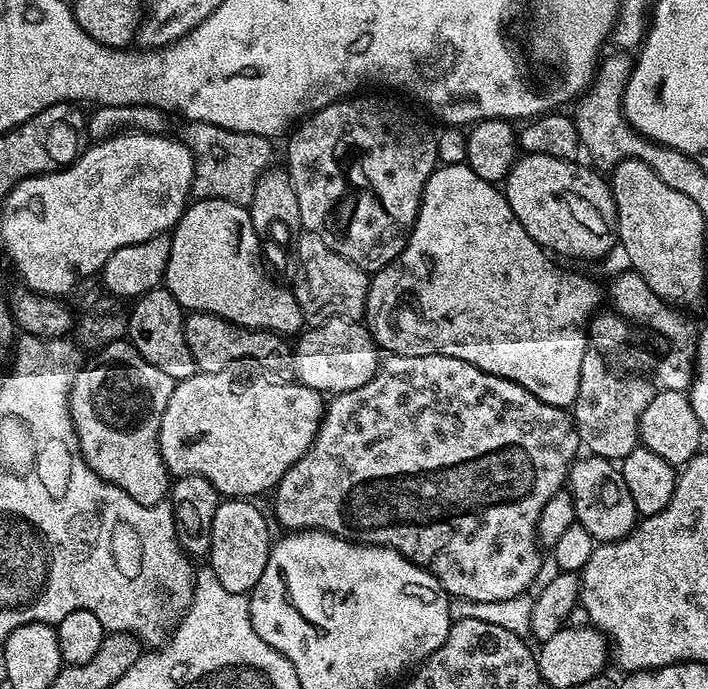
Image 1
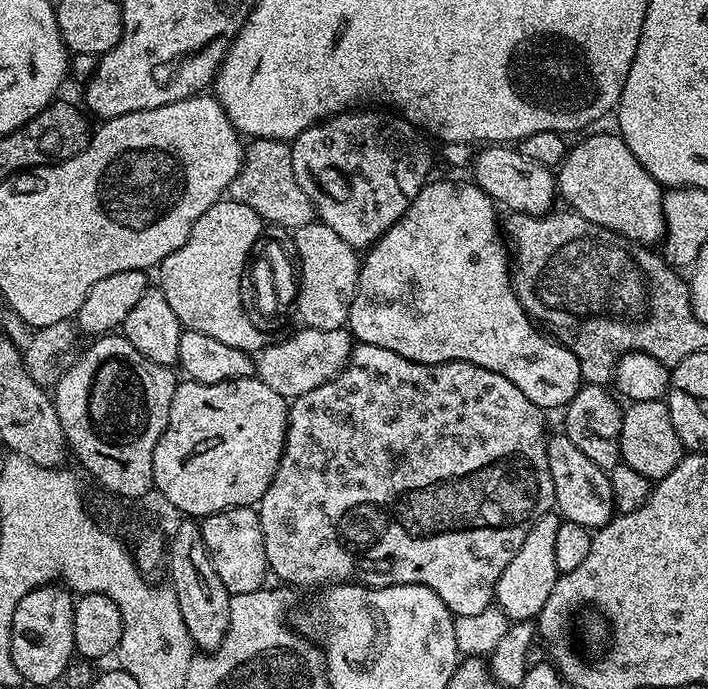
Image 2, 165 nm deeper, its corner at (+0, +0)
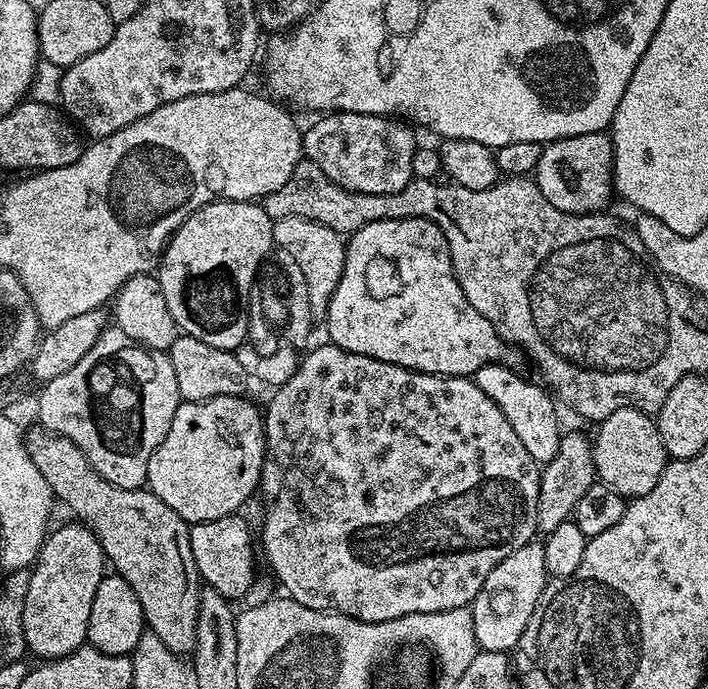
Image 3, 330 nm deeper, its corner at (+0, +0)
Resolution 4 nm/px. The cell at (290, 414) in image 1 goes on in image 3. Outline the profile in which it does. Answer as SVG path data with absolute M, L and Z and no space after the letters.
M219 396L218 398L210 398L209 400L189 400L181 402L178 410L174 414L174 422L170 422L170 430L166 430L166 438L162 438L162 442L158 446L158 450L154 450L154 454L150 454L150 466L148 467L147 491L153 492L158 498L162 498L162 502L166 502L166 506L170 506L170 510L174 510L174 514L178 514L189 525L201 524L202 522L210 522L214 518L226 518L241 511L240 507L247 502L251 496L257 495L260 486L260 475L264 469L264 417L261 409L255 408L244 396Z

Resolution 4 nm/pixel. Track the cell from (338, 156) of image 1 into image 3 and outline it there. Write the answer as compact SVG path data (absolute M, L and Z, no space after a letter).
M329 112L313 120L316 121L302 132L303 155L312 160L330 182L351 192L394 194L414 178L412 167L418 140L407 123L396 118L353 112Z

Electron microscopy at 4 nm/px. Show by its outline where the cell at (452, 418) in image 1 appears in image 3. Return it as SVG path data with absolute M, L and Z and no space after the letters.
M331 342L323 343L318 345L305 360L303 357L297 363L294 374L290 374L287 382L281 384L279 388L271 393L272 397L268 400L268 409L265 407L262 412L264 417L265 454L258 496L259 499L264 499L264 525L261 526L260 532L258 528L258 540L262 545L263 557L265 554L268 558L269 566L272 567L273 574L276 575L277 582L288 591L285 592L287 599L298 602L302 606L310 606L310 610L340 612L343 616L349 616L367 624L386 622L394 618L409 616L415 612L441 612L442 610L469 607L472 599L478 594L478 590L482 590L482 582L486 582L486 578L490 578L490 570L494 570L494 566L498 566L498 562L502 562L502 558L510 558L510 554L514 554L514 550L518 550L518 546L526 546L533 543L535 536L532 535L537 535L538 532L536 519L538 518L538 490L540 489L541 465L530 458L530 454L526 451L526 446L522 446L522 441L518 439L518 434L514 434L514 429L510 427L510 422L506 422L506 414L502 414L498 402L494 402L494 398L482 394L482 390L477 386L475 379L466 376L431 376L425 372L412 372L408 368L394 366L390 362L378 362L374 358L366 358L366 354L350 354Z

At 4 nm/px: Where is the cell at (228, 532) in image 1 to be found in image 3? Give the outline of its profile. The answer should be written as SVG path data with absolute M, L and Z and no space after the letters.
M233 514L226 518L214 518L210 522L191 525L188 529L190 554L194 554L194 566L201 581L218 594L222 594L222 598L229 602L242 599L256 580L258 548L254 543L253 529L252 532L248 529L248 524L242 517L243 515Z

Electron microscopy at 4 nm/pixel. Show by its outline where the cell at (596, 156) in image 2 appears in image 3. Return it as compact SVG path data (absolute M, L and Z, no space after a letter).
M607 131L594 134L578 134L561 140L551 140L540 149L538 166L534 173L538 190L542 190L542 198L550 202L557 210L586 216L600 214L605 211L608 199L613 199L614 185L612 183L612 138Z

